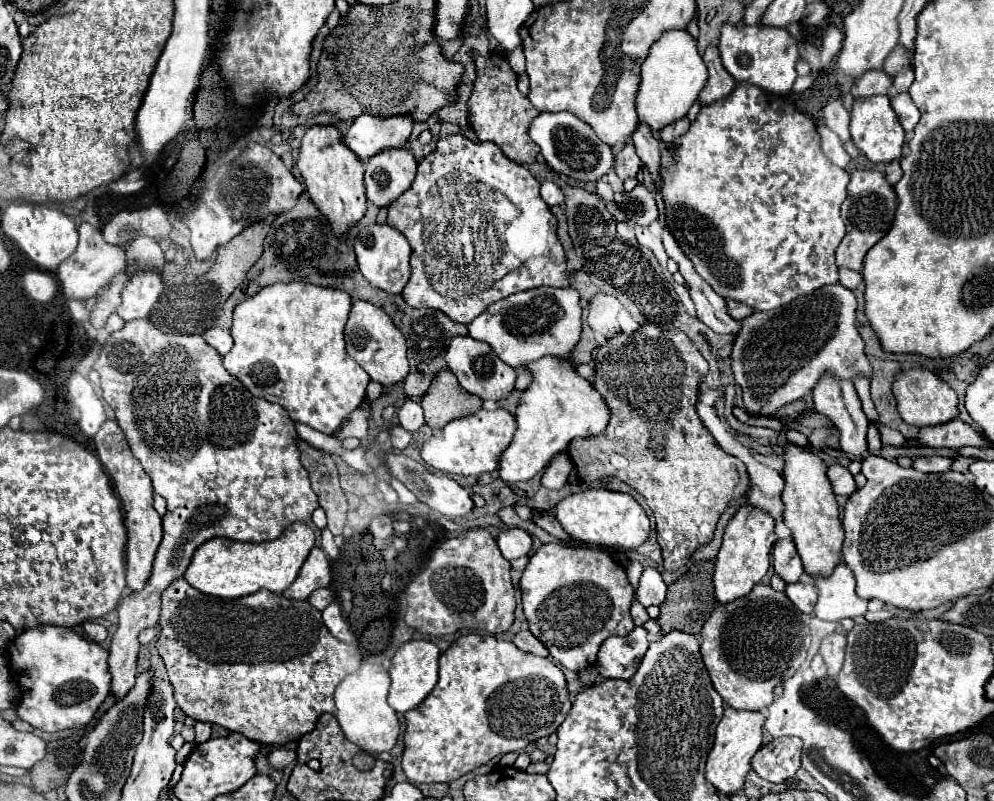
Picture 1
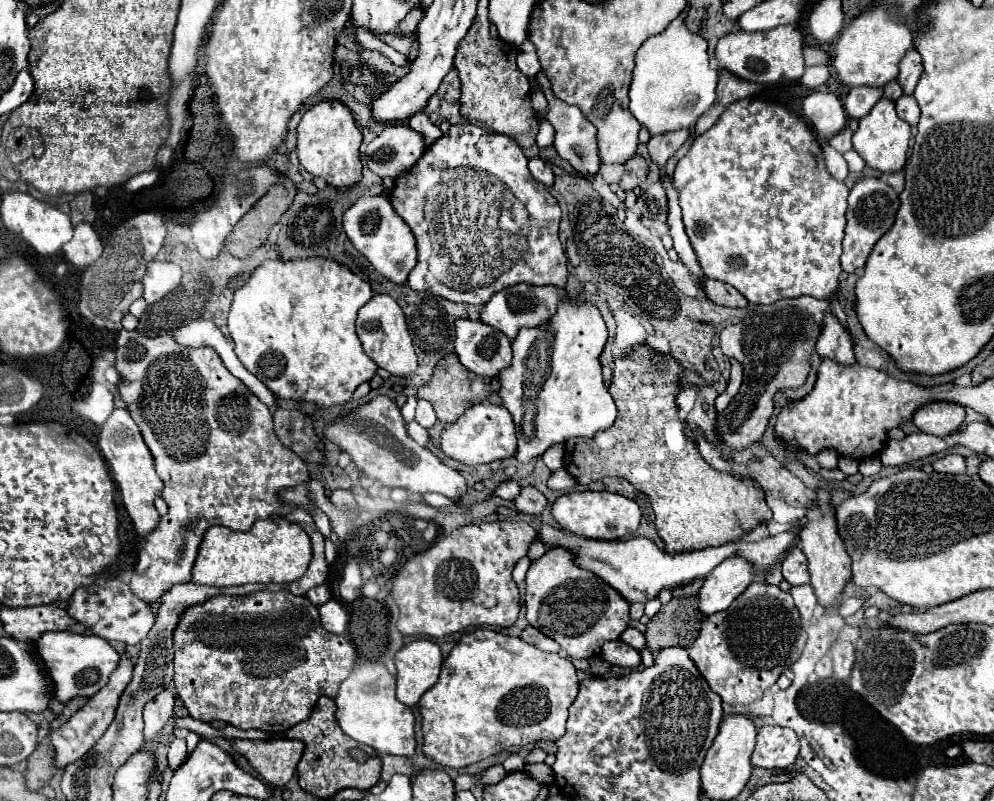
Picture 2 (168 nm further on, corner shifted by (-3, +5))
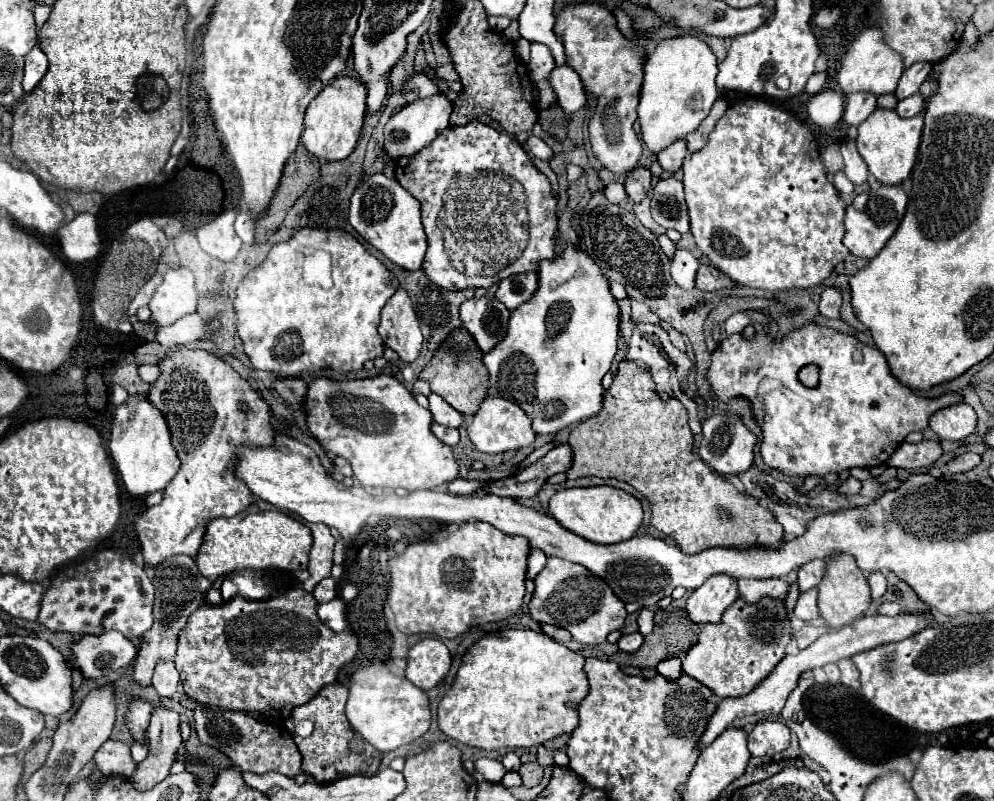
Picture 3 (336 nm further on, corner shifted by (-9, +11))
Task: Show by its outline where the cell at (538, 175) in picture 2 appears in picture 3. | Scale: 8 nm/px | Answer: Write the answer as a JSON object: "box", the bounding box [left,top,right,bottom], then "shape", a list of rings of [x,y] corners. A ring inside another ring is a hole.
{"box":[528,134,552,160],"shape":[[[530,134],[528,136],[528,146],[530,146],[530,152],[534,156],[538,156],[538,158],[542,158],[542,160],[550,160],[552,158],[552,150],[550,150],[550,146],[542,138]]]}

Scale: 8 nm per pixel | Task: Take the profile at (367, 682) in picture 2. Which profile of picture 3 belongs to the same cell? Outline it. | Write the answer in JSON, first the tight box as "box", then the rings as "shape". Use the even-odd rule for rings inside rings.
{"box":[346,664,430,754],"shape":[[[370,664],[360,668],[350,678],[350,696],[346,716],[356,732],[372,744],[380,754],[392,752],[404,744],[414,742],[430,728],[430,708],[424,690],[410,684],[406,678],[394,676],[384,664]]]}

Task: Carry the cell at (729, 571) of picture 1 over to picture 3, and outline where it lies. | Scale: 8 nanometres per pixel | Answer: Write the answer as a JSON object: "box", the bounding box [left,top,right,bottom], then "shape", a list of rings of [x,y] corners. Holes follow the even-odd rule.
{"box":[686,576,738,624],"shape":[[[712,576],[686,600],[690,622],[718,624],[724,610],[738,598],[738,588],[730,576]]]}

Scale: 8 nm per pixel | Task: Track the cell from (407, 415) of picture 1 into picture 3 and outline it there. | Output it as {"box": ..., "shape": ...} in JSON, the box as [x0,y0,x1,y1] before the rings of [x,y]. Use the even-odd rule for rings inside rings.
{"box":[428,392,464,428],"shape":[[[432,392],[432,394],[428,396],[428,400],[430,400],[428,410],[432,412],[434,422],[444,424],[444,426],[448,426],[448,428],[460,428],[460,424],[464,422],[464,416],[462,416],[458,410],[454,410],[442,396],[438,396],[438,394]]]}

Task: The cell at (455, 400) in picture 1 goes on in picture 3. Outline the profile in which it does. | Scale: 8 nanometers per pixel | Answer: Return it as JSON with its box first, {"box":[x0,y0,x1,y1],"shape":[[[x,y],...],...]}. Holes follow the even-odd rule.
{"box":[420,328,488,416],"shape":[[[458,328],[458,332],[454,332],[454,336],[446,340],[446,344],[438,346],[438,352],[434,352],[432,360],[420,372],[420,378],[430,382],[432,392],[440,394],[464,416],[472,416],[474,412],[478,412],[488,390],[488,370],[482,362],[482,352],[474,344],[474,338],[464,328]]]}

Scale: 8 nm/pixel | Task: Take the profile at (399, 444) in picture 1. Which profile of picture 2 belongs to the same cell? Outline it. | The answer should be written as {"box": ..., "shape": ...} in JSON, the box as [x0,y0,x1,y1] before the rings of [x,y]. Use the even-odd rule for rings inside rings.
{"box":[406,422,430,446],"shape":[[[410,422],[406,428],[408,428],[408,436],[410,436],[414,442],[418,442],[418,444],[422,444],[422,446],[428,444],[430,436],[428,436],[428,432],[426,432],[418,422]]]}

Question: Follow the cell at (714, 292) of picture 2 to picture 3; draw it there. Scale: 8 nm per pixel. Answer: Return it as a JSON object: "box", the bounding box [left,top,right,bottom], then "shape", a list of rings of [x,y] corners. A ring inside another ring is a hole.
{"box":[696,264,734,292],"shape":[[[702,264],[698,268],[698,272],[696,272],[696,288],[706,290],[706,292],[714,292],[714,290],[728,288],[728,286],[734,286],[734,282],[726,274],[722,274],[720,270],[716,270],[714,266]]]}

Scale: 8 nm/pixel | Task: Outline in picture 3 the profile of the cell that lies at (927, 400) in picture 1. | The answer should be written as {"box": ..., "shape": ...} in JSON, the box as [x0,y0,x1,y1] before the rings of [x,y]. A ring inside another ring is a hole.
{"box":[930,402,976,440],"shape":[[[966,402],[942,408],[930,418],[930,428],[940,440],[964,440],[976,430],[976,412]]]}

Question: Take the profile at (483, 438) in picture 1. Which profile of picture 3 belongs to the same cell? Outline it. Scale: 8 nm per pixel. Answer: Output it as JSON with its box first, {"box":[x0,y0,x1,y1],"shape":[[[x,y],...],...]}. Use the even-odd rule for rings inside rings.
{"box":[468,396,536,454],"shape":[[[488,396],[482,402],[480,410],[468,420],[468,436],[476,446],[476,450],[486,454],[518,450],[530,446],[536,440],[536,432],[532,430],[532,420],[526,416],[526,412],[522,412],[522,408],[518,408],[516,404],[512,404],[502,396],[494,396],[494,398]]]}

